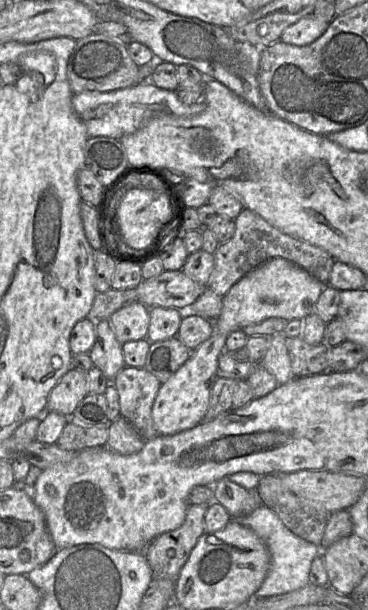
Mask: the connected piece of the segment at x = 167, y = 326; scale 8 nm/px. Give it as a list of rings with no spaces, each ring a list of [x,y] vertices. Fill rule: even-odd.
[[[151,307],[147,339],[156,342],[176,336],[184,312],[173,307]]]

